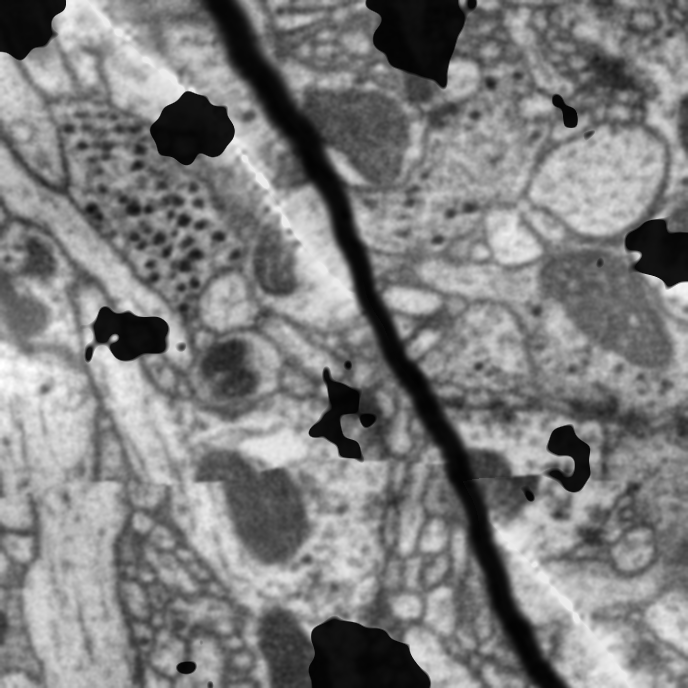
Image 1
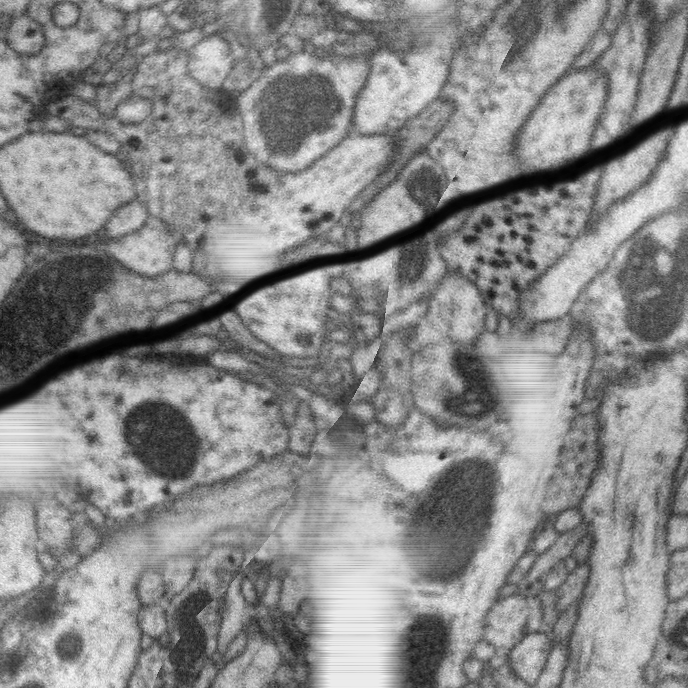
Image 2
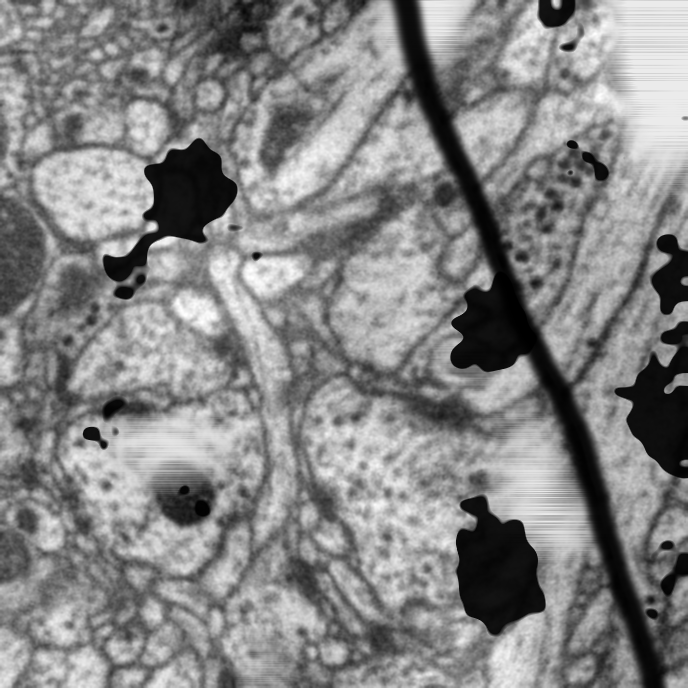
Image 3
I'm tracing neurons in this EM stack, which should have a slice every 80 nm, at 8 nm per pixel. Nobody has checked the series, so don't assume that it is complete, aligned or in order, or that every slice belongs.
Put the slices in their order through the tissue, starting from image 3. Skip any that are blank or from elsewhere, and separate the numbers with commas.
3, 1, 2

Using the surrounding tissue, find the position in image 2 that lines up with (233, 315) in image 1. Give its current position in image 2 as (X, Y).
(452, 315)

